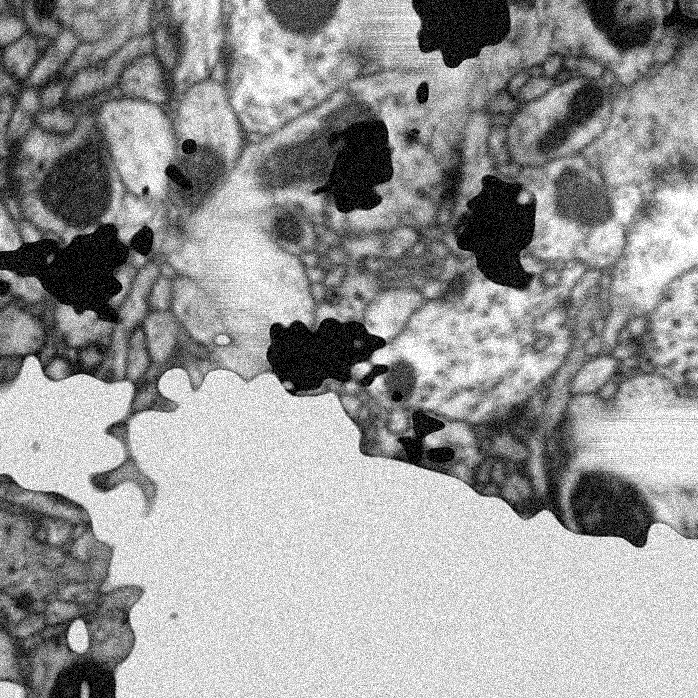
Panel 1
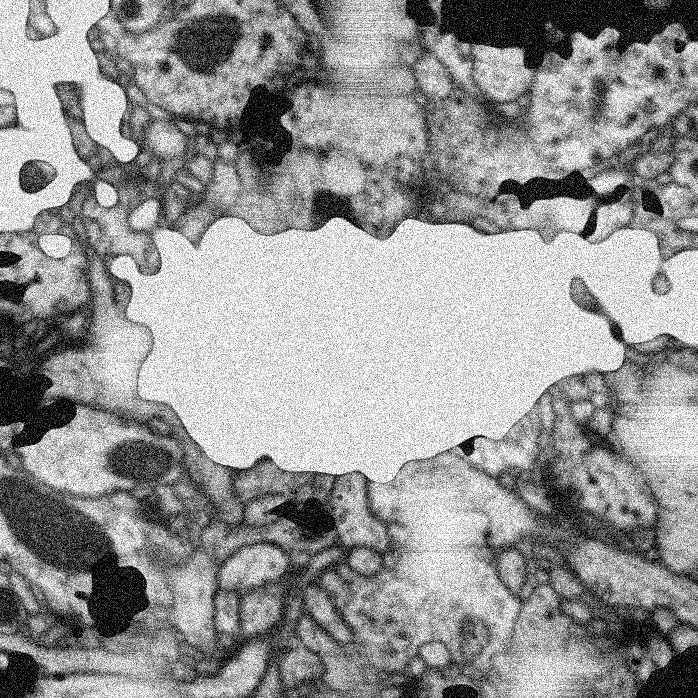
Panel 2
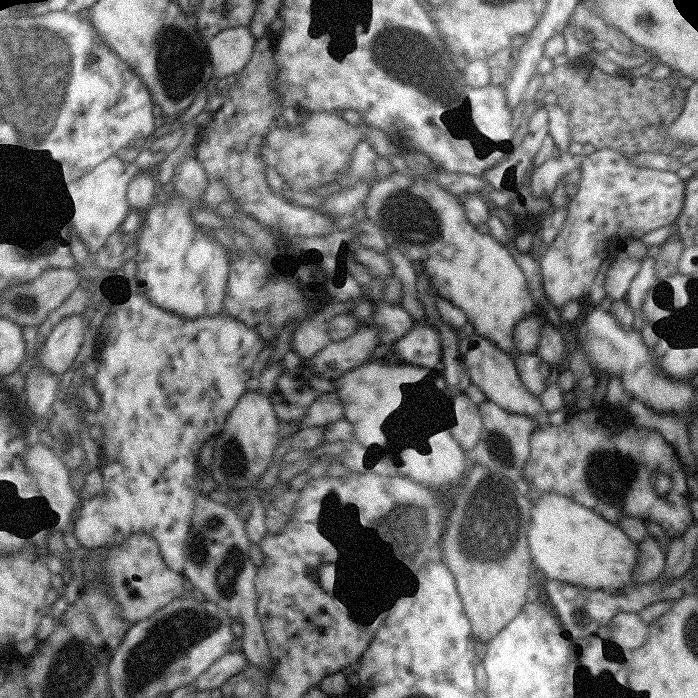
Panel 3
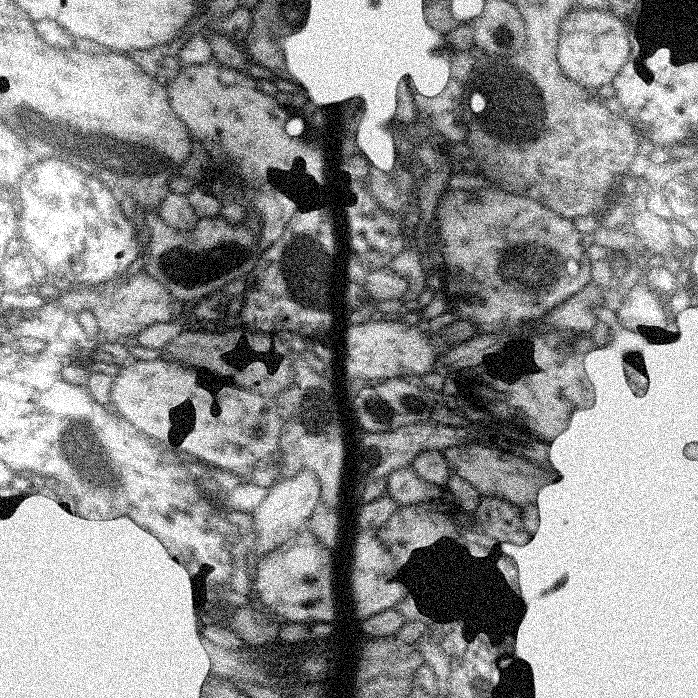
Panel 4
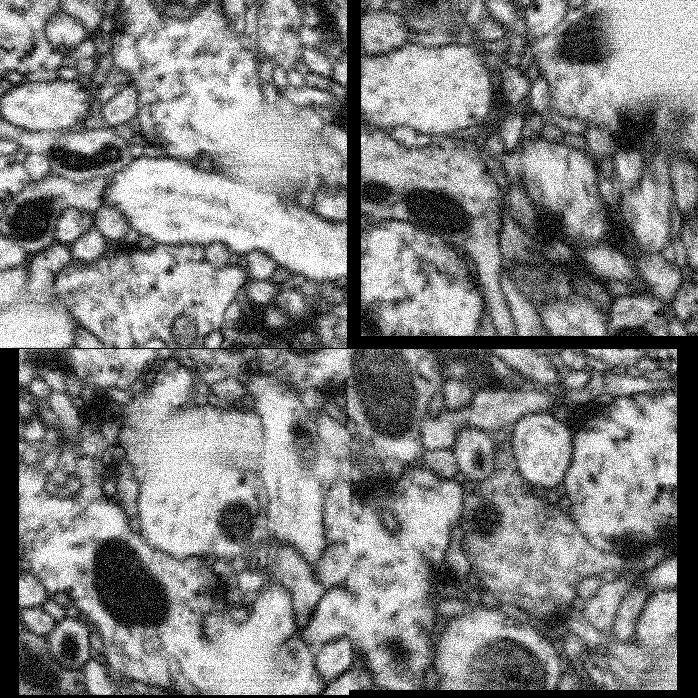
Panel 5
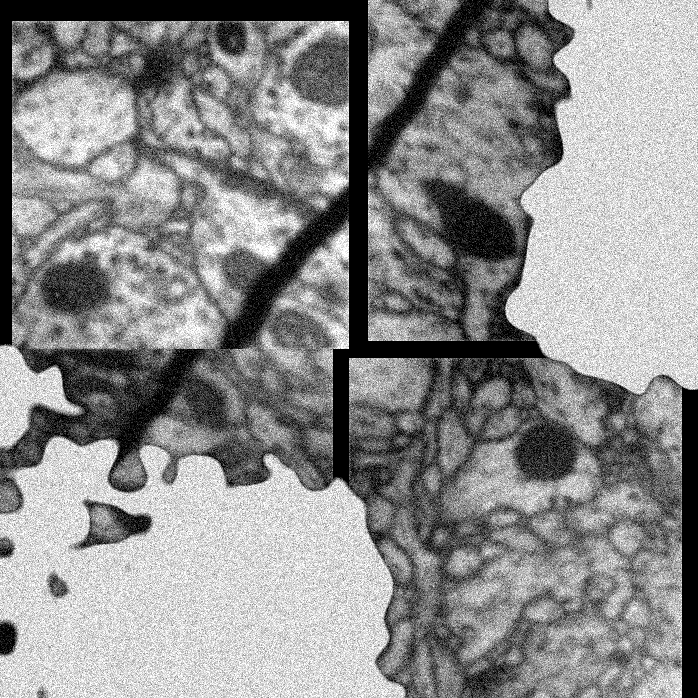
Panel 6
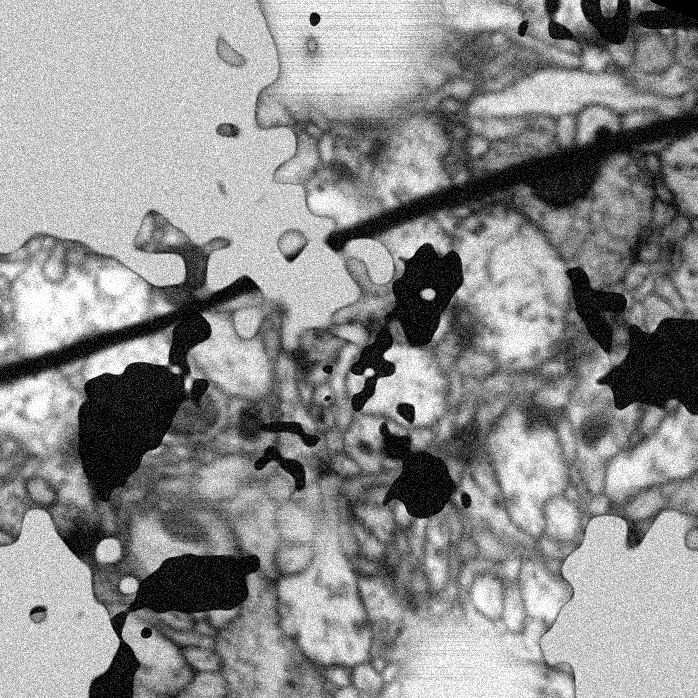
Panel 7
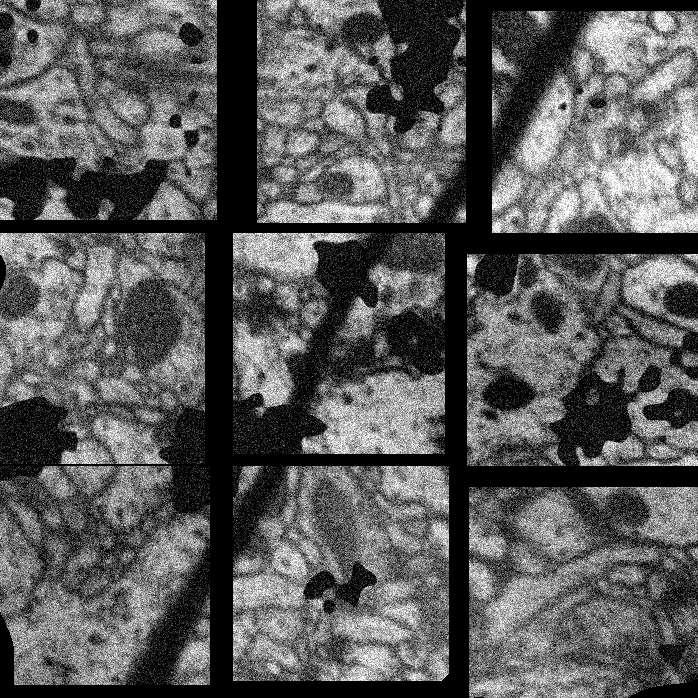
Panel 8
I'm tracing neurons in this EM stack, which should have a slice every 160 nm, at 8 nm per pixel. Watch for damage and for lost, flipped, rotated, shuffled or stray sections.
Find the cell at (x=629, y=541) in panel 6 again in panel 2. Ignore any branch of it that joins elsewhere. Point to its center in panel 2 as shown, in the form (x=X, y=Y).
(x=511, y=564)

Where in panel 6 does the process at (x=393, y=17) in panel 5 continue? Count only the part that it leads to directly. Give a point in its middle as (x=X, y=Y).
(x=98, y=41)

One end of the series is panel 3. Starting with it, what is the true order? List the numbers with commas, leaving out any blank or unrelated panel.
3, 1, 6, 2, 5, 4, 7, 8

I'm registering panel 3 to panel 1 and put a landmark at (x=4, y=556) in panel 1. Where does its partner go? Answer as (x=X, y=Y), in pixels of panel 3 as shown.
(x=611, y=106)

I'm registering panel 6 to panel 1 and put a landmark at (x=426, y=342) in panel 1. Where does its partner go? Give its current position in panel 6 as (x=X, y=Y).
(x=433, y=198)

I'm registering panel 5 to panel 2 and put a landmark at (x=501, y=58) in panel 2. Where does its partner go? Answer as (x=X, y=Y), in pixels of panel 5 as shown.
(x=540, y=443)

